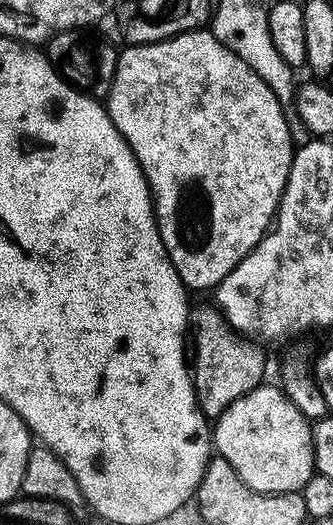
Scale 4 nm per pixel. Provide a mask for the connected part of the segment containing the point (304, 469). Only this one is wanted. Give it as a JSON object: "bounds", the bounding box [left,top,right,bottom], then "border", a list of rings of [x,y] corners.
{"bounds":[211,395,315,493],"border":[[[286,395],[281,399],[239,397],[212,424],[211,443],[237,476],[259,493],[300,492],[315,474],[313,427]]]}

